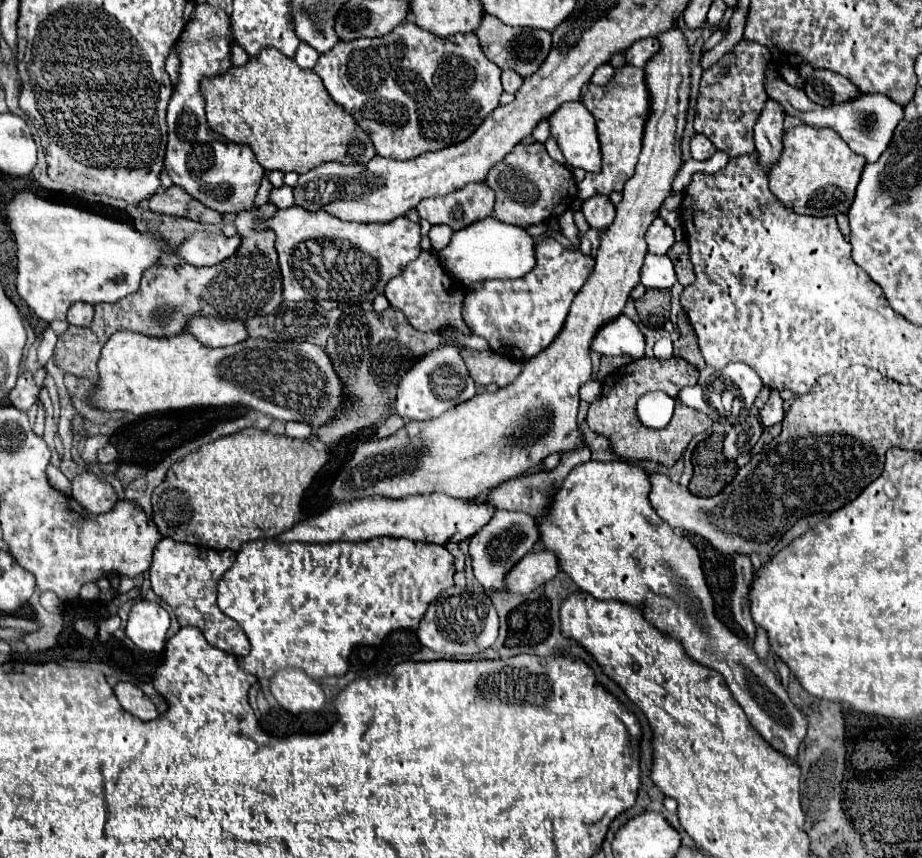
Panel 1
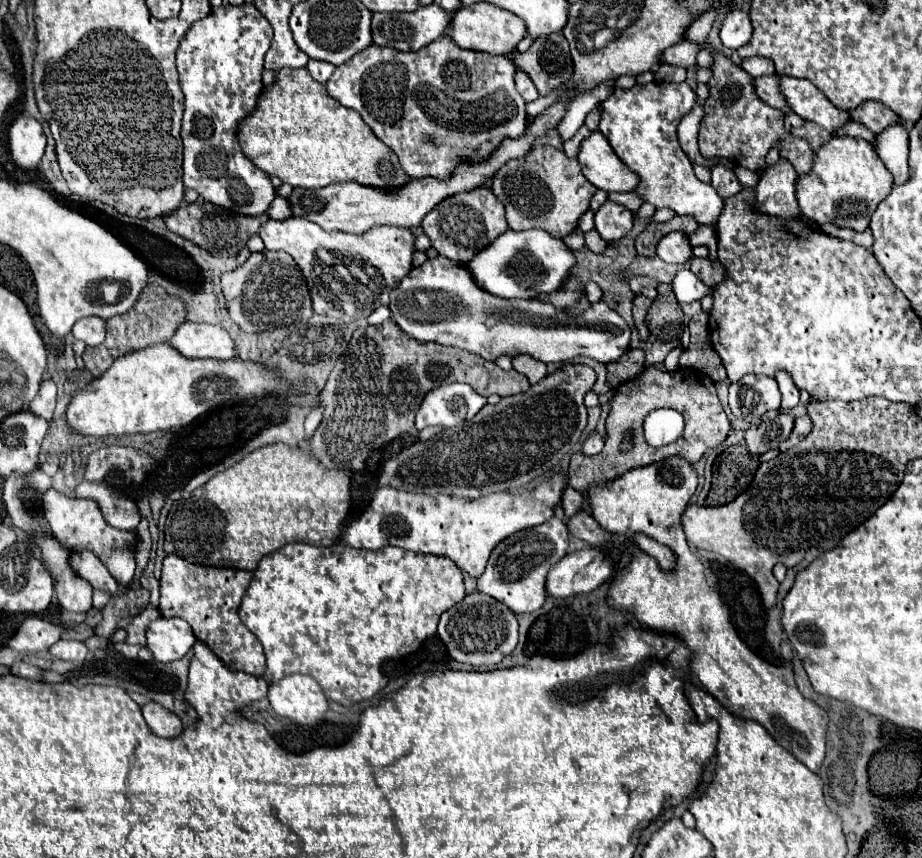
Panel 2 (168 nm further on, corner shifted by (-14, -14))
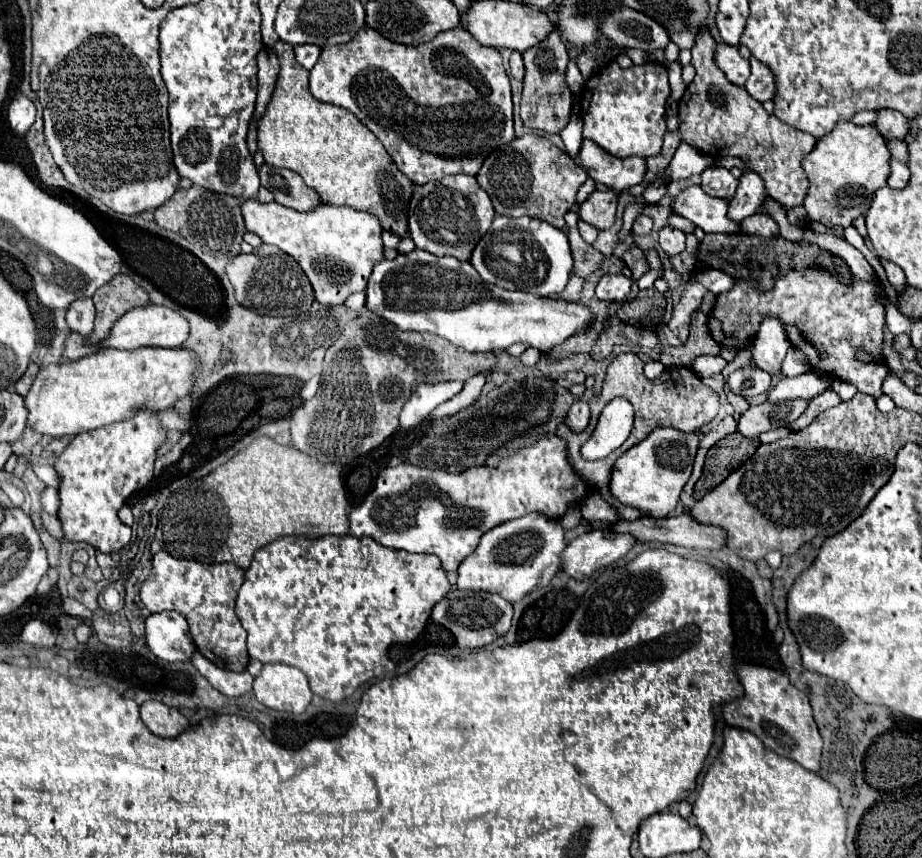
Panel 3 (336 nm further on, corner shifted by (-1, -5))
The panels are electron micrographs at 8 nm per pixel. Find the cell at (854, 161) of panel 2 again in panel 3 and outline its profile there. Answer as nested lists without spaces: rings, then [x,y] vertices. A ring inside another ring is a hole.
[[[849,121],[837,123],[835,131],[819,139],[815,149],[803,159],[803,171],[809,179],[809,189],[803,201],[805,211],[811,219],[819,221],[819,207],[823,207],[821,223],[843,223],[849,227],[853,219],[867,213],[873,193],[887,185],[889,159],[891,153],[873,125],[857,127]]]

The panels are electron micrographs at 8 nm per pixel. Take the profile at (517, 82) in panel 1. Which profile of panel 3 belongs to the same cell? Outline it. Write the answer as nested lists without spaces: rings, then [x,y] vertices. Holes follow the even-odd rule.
[[[513,51],[511,59],[509,59],[509,69],[511,69],[511,77],[521,81],[523,79],[523,59],[519,51]]]

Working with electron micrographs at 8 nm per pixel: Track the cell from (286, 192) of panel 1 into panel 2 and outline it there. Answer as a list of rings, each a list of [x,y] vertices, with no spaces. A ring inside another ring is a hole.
[[[276,196],[268,208],[268,216],[272,220],[288,220],[292,216],[292,210],[288,208],[288,200],[282,196]]]

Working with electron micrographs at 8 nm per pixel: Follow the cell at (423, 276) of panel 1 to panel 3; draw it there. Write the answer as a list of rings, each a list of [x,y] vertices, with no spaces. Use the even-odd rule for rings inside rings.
[[[413,249],[407,255],[397,255],[393,261],[383,259],[375,265],[371,279],[367,283],[367,307],[379,317],[395,323],[401,331],[425,331],[445,337],[457,347],[469,353],[475,351],[503,351],[513,343],[523,343],[525,347],[535,347],[543,353],[561,345],[573,335],[581,335],[593,327],[595,315],[589,307],[565,299],[543,299],[539,295],[523,291],[507,291],[497,285],[489,285],[479,277],[469,261],[459,261],[455,257],[435,257],[423,249]]]

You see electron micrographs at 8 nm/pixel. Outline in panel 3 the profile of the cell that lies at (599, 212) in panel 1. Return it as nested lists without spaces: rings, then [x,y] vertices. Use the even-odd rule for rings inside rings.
[[[593,191],[579,207],[579,217],[595,229],[609,229],[615,223],[619,195],[615,191]]]

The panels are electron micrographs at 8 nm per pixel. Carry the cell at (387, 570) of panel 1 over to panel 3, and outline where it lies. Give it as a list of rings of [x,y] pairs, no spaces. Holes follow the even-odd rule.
[[[327,535],[319,539],[307,539],[307,537],[283,537],[275,539],[275,543],[269,543],[267,547],[261,547],[253,555],[251,567],[245,571],[245,581],[237,593],[237,603],[235,603],[235,615],[241,621],[243,629],[247,631],[247,649],[249,657],[259,659],[261,663],[285,663],[301,669],[307,679],[309,687],[313,693],[317,693],[323,699],[339,701],[343,697],[349,697],[361,683],[387,675],[391,669],[385,667],[385,659],[379,659],[379,653],[383,653],[389,645],[395,643],[411,643],[425,627],[429,621],[431,609],[437,601],[441,601],[451,589],[451,583],[447,581],[447,575],[439,563],[437,555],[423,555],[423,553],[409,553],[409,551],[399,551],[399,549],[389,549],[383,547],[381,543],[375,543],[375,539],[355,539],[353,535]]]

